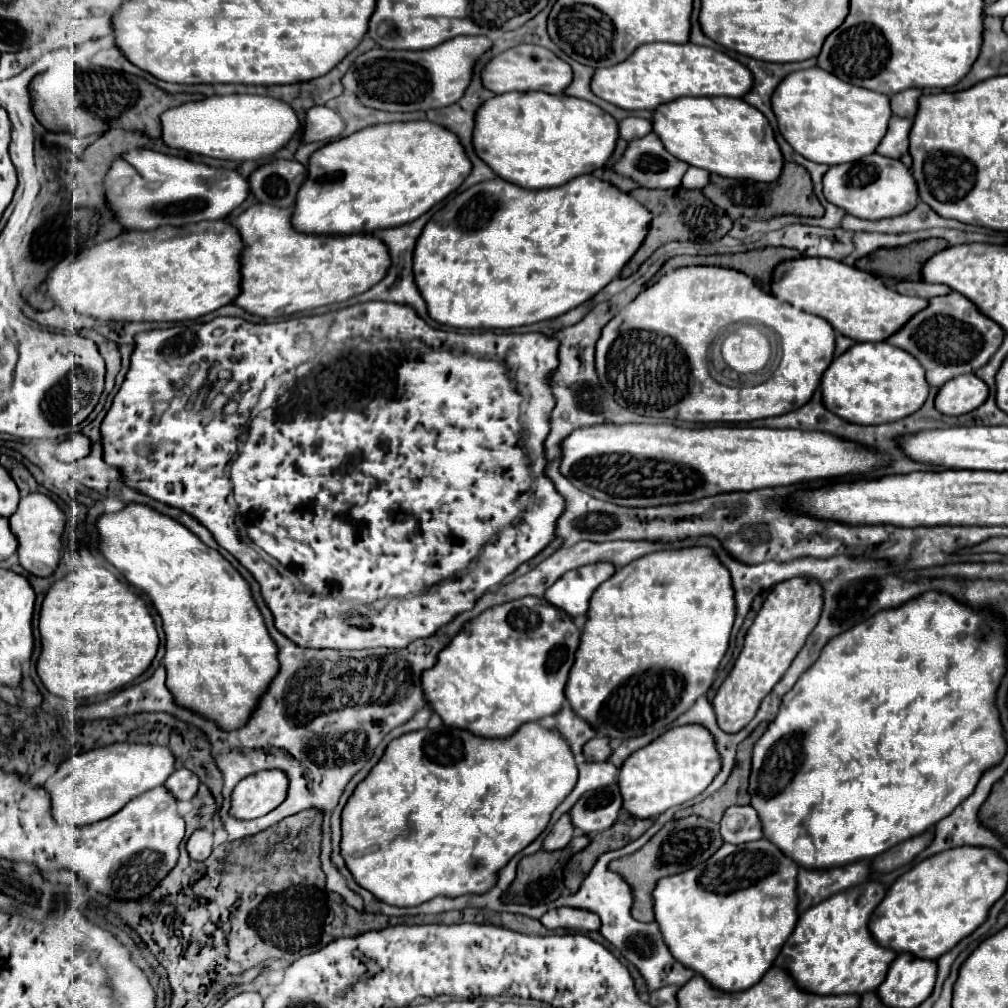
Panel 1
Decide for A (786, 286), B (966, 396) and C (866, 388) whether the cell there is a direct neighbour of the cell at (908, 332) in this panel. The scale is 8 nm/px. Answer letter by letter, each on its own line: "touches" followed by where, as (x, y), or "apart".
A: touches (909, 319)
B: touches (955, 377)
C: touches (913, 356)

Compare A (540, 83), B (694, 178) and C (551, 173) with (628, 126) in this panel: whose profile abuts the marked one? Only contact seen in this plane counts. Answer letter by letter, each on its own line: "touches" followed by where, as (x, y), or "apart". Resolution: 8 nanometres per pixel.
A: apart
B: apart
C: touches (617, 130)

